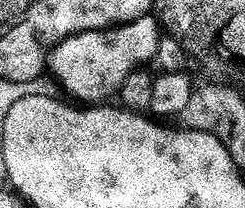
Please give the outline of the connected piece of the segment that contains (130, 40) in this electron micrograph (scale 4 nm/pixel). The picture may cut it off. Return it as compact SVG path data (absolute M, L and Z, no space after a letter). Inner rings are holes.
M147 16L137 18L134 22L125 22L122 26L114 26L109 30L85 30L74 34L71 38L63 39L52 51L52 70L54 74L70 89L71 94L80 98L84 104L98 104L101 98L117 95L128 74L135 73L145 62L153 63L158 56L158 39L160 23L157 17Z

